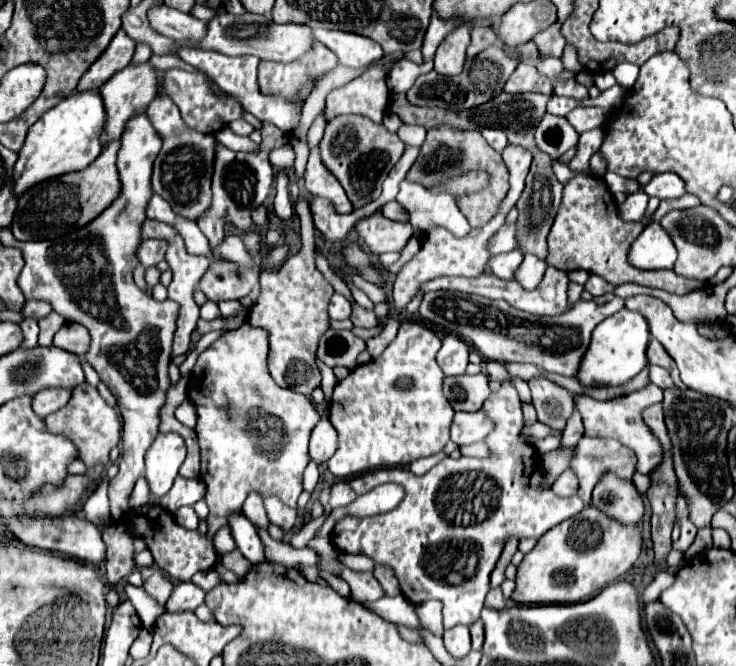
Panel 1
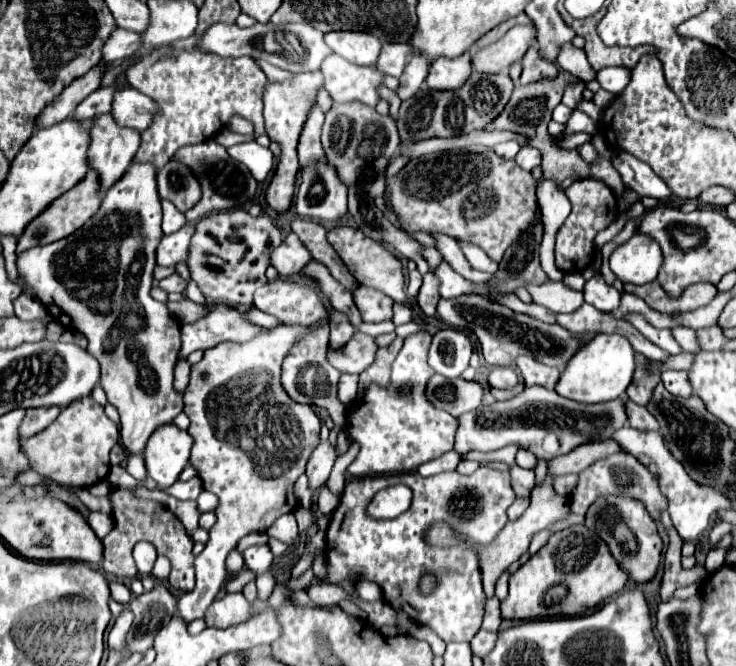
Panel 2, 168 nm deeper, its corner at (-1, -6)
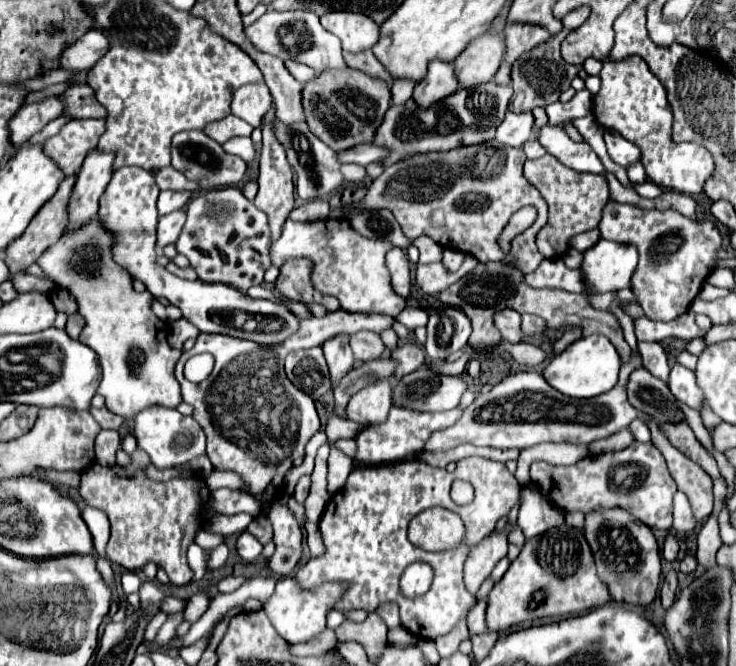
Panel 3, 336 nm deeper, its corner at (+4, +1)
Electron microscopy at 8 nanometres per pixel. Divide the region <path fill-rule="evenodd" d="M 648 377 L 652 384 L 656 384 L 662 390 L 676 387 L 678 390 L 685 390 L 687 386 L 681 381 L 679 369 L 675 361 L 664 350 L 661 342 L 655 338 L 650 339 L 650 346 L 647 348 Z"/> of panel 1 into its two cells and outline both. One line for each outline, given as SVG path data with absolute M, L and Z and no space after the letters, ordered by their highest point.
M655 338L650 339L650 346L647 348L647 358L648 365L654 364L666 368L676 389L687 389L686 384L681 381L679 369L676 368L675 361L669 356L667 350L664 350L661 342L656 341Z
M648 365L648 377L652 384L656 384L662 390L674 387L671 375L668 373L666 368L658 365Z

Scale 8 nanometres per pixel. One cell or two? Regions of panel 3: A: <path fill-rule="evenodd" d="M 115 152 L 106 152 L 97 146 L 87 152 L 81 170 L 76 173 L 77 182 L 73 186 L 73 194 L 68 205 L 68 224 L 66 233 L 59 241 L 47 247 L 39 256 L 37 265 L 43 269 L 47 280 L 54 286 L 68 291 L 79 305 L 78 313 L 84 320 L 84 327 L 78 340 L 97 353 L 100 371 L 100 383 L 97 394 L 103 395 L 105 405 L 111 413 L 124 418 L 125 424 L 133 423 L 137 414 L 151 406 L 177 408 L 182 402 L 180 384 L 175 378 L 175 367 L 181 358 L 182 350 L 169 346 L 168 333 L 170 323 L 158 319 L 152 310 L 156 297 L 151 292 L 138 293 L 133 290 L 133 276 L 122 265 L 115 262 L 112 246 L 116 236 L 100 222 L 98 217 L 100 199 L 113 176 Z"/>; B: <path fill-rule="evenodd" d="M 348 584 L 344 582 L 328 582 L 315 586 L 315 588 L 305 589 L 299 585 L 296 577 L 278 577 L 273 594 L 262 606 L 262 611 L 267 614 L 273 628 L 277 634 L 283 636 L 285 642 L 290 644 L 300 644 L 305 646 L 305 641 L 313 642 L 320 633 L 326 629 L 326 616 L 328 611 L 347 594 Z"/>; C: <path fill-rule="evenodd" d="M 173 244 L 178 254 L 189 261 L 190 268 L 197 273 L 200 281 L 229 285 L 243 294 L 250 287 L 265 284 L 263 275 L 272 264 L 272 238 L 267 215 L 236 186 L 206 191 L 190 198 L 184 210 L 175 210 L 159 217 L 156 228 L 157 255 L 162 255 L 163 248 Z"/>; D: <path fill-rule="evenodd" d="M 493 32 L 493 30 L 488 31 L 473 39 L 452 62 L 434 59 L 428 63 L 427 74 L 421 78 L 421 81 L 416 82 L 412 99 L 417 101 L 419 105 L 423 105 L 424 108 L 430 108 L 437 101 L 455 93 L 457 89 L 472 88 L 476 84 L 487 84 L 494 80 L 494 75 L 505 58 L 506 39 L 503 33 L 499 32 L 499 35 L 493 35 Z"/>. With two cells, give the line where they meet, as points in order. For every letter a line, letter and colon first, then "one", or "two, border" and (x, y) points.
A: two, border (97, 215), (80, 225), (66, 230)
B: one
C: two, border (185, 209), (185, 221), (175, 243)
D: two, border (452, 62), (454, 77), (460, 87)

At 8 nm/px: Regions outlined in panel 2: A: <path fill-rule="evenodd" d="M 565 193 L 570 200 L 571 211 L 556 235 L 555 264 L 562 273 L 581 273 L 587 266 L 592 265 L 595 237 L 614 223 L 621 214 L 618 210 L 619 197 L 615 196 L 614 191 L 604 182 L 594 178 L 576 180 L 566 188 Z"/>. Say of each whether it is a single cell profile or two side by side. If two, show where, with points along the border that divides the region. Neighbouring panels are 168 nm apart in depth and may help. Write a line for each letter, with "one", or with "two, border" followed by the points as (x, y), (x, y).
A: one

